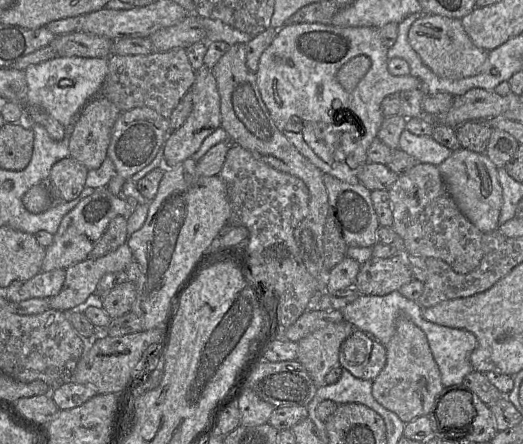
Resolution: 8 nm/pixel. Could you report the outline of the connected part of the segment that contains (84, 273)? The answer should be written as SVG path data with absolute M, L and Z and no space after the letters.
M125 243L102 257L97 259L87 258L68 267L65 269L66 275L63 287L59 294L49 299L49 307L62 312L71 312L83 308L86 304L95 300L97 284L105 274L125 270L133 260L132 251Z

